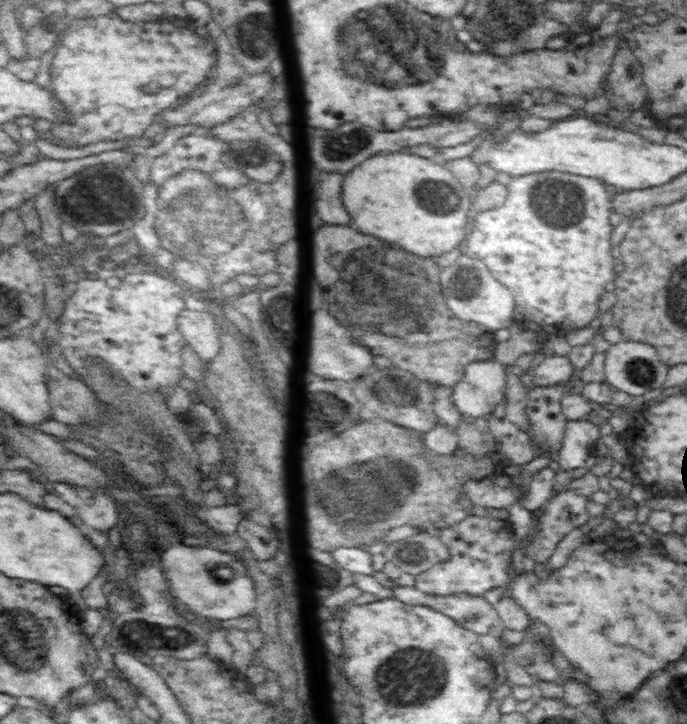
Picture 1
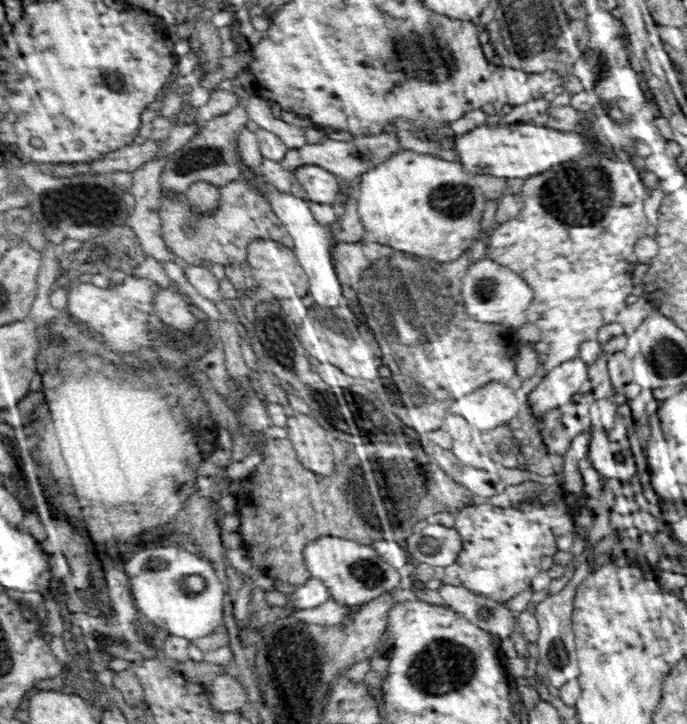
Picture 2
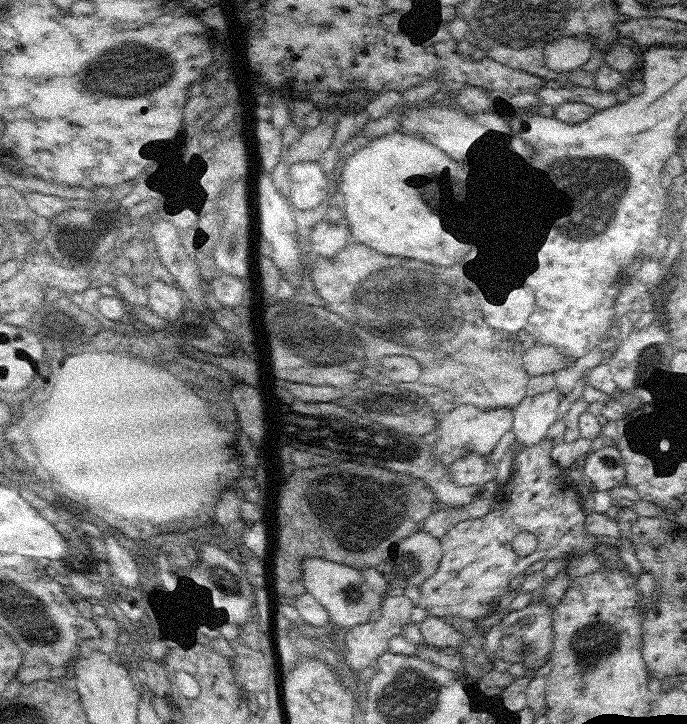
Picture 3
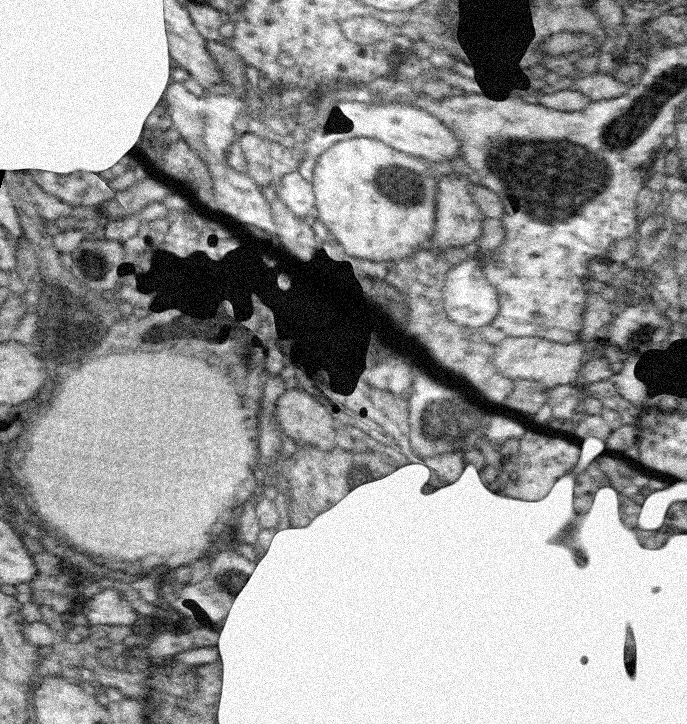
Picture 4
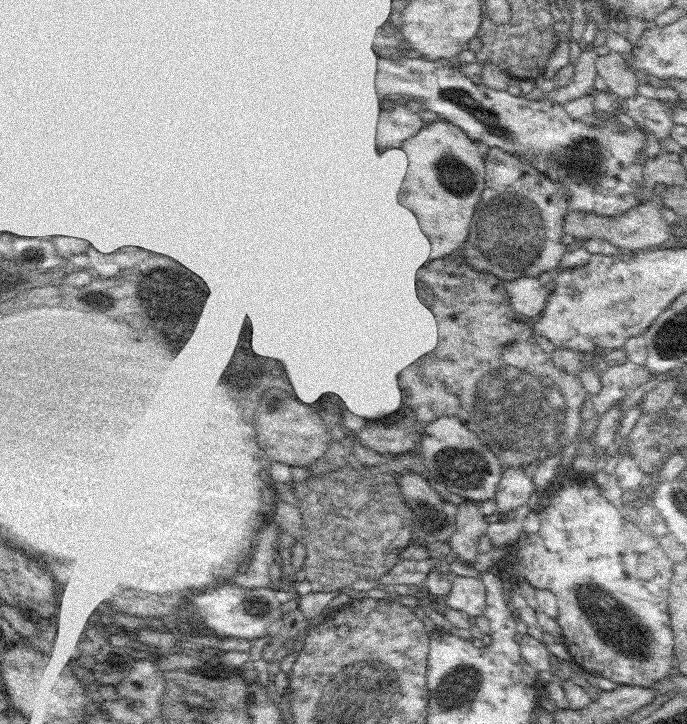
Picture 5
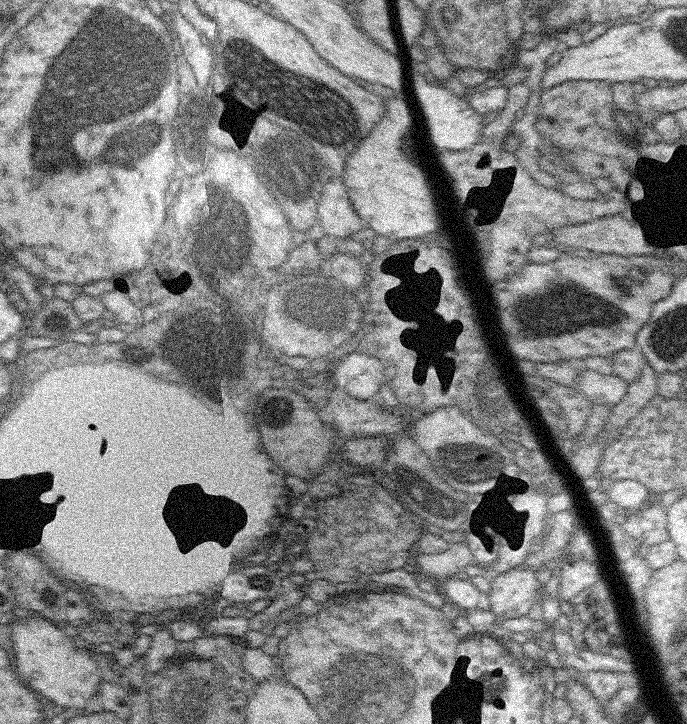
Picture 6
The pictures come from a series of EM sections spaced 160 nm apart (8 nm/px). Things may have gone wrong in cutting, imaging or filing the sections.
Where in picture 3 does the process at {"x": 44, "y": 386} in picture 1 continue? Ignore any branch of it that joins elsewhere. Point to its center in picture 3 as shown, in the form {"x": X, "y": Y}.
{"x": 6, "y": 359}

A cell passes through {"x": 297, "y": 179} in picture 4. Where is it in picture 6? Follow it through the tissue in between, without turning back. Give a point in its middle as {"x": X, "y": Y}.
{"x": 337, "y": 214}

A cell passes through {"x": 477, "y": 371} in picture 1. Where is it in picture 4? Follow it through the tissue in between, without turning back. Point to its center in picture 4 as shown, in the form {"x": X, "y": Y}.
{"x": 446, "y": 408}

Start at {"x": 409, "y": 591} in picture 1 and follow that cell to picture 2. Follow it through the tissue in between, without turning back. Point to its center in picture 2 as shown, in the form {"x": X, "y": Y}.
{"x": 497, "y": 618}

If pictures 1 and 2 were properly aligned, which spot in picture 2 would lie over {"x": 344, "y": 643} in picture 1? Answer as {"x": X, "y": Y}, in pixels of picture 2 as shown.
{"x": 376, "y": 637}

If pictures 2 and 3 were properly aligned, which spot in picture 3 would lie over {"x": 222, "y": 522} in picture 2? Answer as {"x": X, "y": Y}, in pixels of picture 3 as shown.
{"x": 235, "y": 521}

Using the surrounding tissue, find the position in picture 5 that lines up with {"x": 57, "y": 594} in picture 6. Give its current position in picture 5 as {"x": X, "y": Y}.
{"x": 12, "y": 580}

